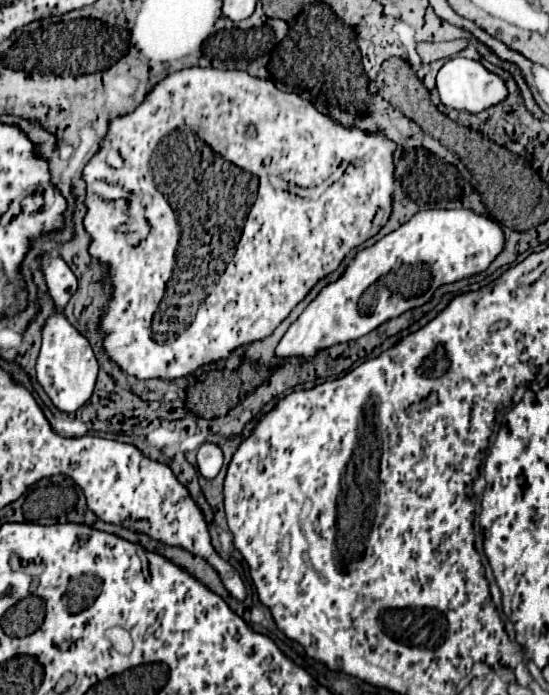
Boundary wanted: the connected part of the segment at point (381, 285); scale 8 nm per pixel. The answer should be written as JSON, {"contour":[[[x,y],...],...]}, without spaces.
{"contour":[[[434,210],[434,212],[416,212],[408,222],[404,222],[398,230],[386,234],[376,244],[360,250],[354,260],[346,266],[342,276],[324,286],[320,294],[306,306],[306,310],[298,316],[298,320],[288,328],[284,338],[276,348],[276,356],[292,358],[304,356],[310,358],[316,350],[356,340],[374,328],[378,328],[388,318],[400,316],[402,312],[424,304],[432,292],[448,282],[462,280],[466,276],[478,274],[490,266],[490,262],[500,254],[504,248],[504,234],[500,224],[488,216],[478,216],[470,210]]]}

